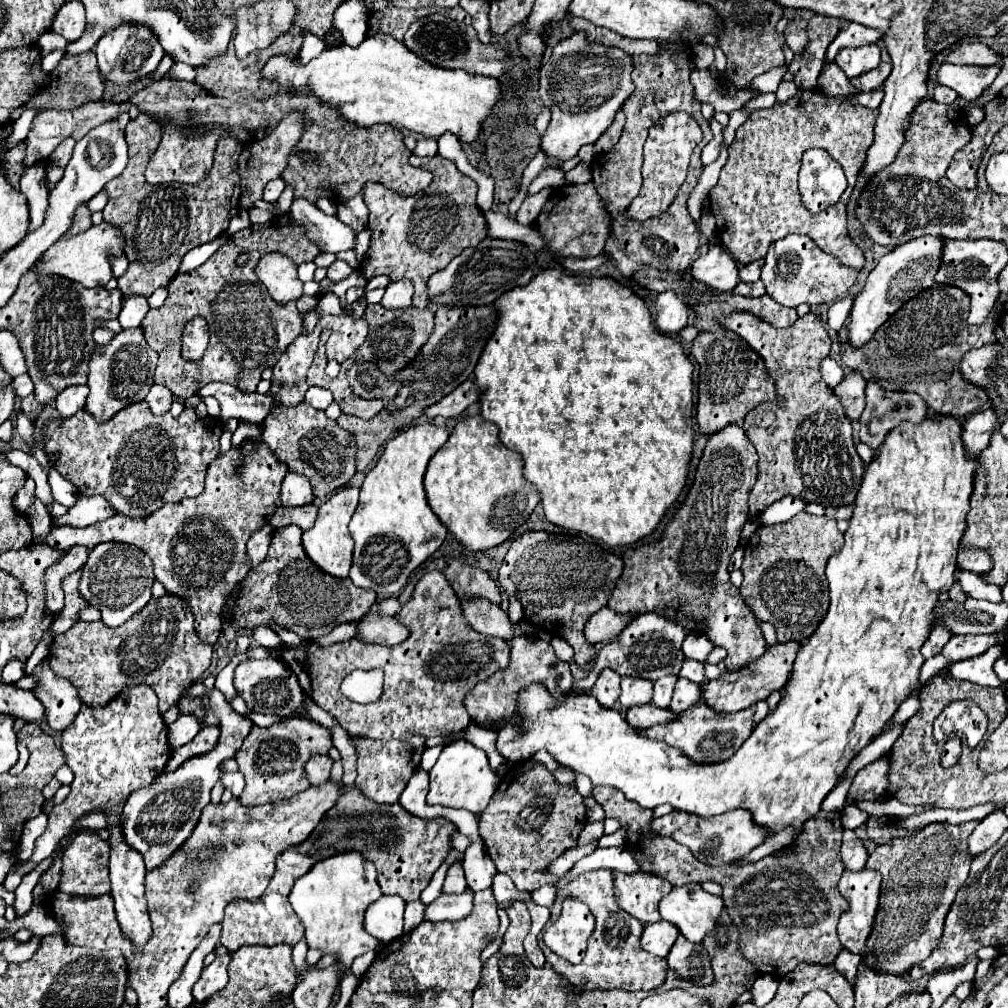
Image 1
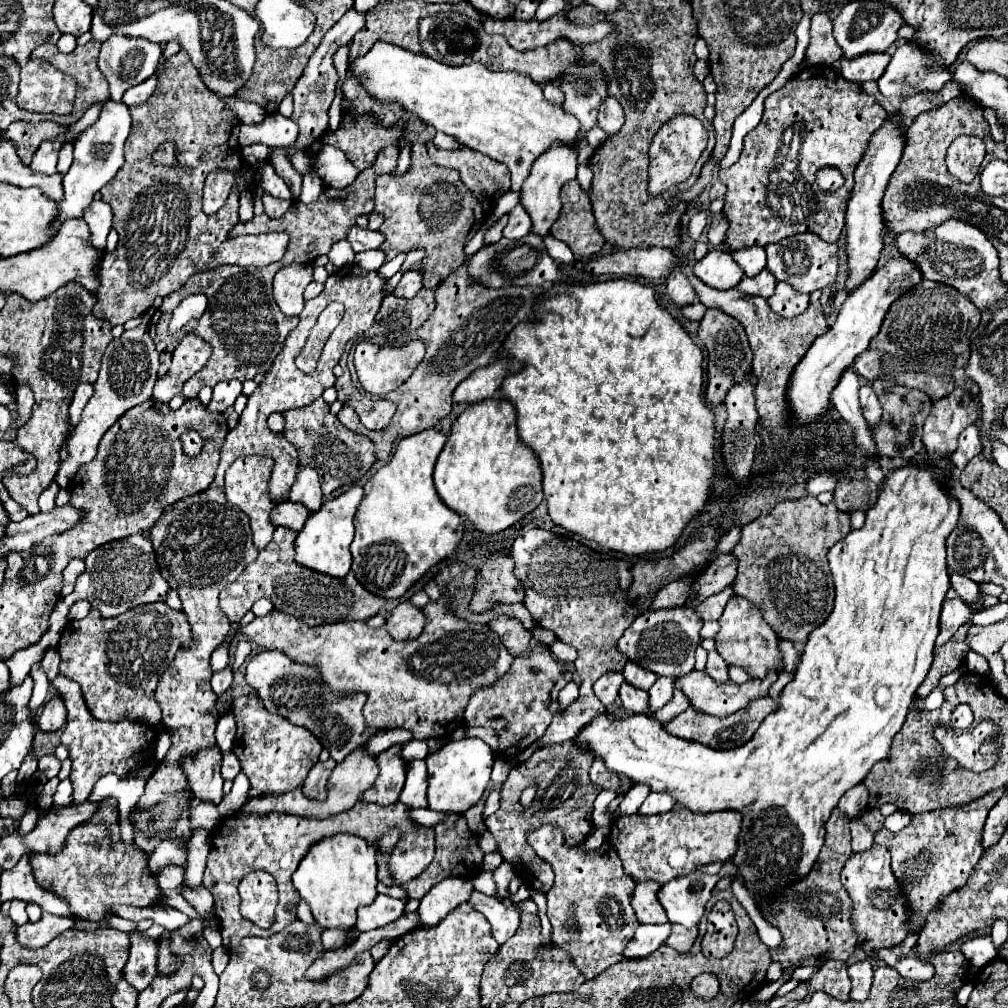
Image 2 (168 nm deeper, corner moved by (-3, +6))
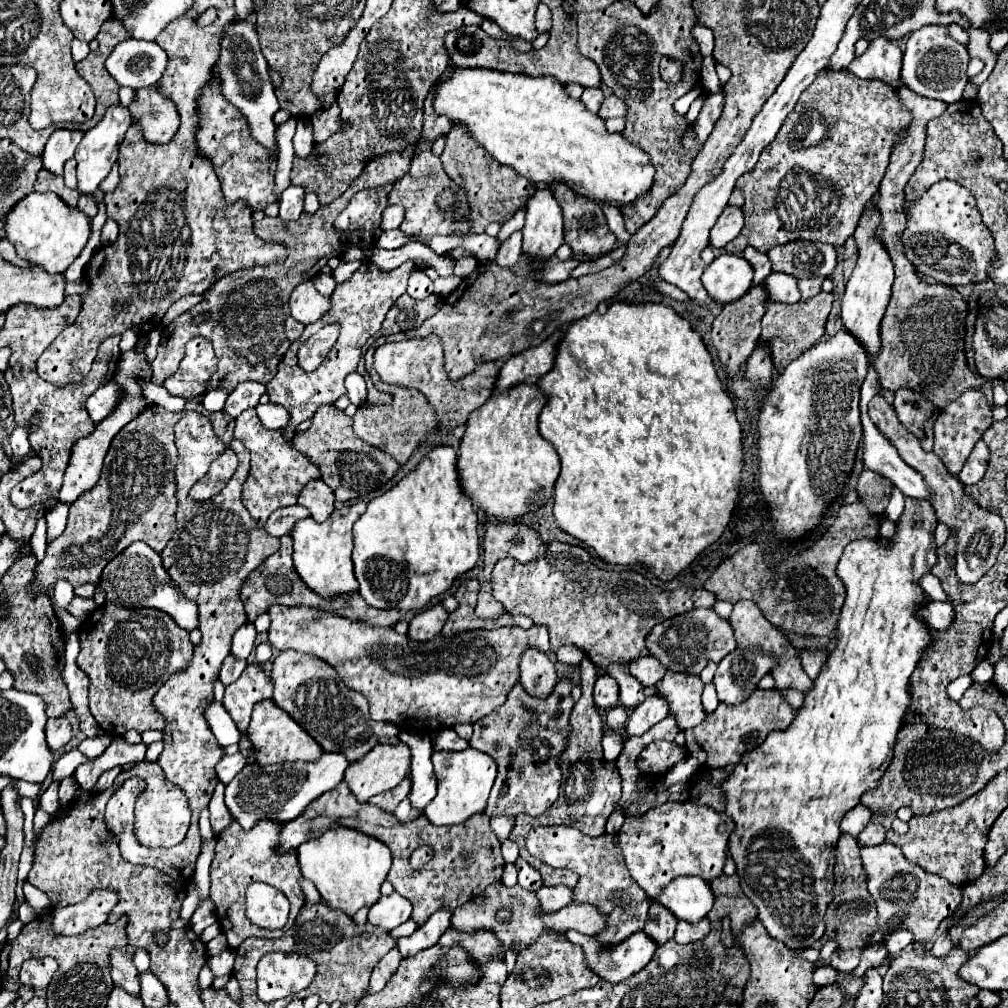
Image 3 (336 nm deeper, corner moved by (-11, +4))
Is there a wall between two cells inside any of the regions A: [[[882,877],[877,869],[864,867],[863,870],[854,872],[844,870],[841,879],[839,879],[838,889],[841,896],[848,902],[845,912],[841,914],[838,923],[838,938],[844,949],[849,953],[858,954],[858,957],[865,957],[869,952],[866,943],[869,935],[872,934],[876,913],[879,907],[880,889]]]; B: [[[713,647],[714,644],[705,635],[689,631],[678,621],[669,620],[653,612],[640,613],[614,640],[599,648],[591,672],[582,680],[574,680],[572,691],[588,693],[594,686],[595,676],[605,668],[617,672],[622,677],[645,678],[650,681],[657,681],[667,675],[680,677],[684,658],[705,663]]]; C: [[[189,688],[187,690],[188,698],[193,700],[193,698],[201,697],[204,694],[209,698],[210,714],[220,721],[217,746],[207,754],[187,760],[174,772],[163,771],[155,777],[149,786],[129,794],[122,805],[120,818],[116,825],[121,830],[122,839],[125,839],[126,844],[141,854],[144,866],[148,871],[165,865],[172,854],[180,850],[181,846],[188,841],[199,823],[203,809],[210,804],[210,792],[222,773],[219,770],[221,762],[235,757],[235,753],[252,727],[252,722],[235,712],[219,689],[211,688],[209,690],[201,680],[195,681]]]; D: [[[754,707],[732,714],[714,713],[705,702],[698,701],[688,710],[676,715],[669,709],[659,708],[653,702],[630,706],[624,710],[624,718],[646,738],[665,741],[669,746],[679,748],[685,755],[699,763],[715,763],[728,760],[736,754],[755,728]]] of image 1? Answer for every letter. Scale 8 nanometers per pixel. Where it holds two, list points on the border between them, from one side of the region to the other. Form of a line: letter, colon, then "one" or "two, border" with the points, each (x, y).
A: one
B: two, border (690, 631), (681, 645), (681, 650), (685, 657)
C: one
D: two, border (675, 714), (664, 723), (639, 730)

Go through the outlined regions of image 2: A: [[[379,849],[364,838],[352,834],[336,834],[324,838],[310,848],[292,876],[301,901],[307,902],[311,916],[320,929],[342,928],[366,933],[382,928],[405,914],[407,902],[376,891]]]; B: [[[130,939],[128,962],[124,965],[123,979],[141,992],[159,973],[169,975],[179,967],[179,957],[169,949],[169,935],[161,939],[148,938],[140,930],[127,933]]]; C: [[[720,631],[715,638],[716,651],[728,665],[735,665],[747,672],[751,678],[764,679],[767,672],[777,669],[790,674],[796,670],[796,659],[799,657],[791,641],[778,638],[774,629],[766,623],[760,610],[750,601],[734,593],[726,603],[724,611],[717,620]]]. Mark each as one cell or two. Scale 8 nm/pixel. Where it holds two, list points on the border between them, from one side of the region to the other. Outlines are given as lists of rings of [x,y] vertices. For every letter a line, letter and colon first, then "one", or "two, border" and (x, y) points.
A: two, border (379, 893), (370, 903), (362, 905), (356, 911), (355, 926)
B: two, border (160, 939), (159, 947), (156, 951), (156, 968), (159, 972)
C: two, border (779, 639), (777, 648), (782, 657), (782, 670)

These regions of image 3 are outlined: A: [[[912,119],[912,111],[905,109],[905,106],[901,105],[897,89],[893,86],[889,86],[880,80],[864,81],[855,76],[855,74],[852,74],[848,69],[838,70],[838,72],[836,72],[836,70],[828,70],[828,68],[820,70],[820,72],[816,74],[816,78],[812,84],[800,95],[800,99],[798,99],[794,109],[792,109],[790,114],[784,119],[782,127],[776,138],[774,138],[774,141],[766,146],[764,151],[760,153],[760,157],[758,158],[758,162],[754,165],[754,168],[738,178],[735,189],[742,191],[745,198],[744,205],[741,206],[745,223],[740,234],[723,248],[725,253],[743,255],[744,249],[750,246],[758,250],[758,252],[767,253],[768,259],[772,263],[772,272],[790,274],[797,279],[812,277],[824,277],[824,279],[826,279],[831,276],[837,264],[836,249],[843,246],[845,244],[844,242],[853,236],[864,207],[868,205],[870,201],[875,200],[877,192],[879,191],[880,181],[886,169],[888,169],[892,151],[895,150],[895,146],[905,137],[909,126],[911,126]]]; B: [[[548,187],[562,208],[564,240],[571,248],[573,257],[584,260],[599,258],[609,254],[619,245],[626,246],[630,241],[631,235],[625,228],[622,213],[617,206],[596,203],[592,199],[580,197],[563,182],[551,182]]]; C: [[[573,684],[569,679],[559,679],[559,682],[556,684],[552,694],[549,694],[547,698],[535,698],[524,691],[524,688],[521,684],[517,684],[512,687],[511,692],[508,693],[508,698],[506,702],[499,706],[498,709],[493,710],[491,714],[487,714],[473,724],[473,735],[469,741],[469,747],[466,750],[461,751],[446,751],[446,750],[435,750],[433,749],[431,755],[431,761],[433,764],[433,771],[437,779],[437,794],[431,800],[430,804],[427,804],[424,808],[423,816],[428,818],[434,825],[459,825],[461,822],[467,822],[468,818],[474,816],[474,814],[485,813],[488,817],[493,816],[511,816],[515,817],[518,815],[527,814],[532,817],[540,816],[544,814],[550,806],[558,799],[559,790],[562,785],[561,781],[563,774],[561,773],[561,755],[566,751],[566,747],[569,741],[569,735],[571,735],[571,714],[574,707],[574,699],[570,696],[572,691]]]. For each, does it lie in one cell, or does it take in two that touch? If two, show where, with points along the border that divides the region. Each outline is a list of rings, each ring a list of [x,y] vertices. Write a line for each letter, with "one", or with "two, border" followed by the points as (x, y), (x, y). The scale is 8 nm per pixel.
A: two, border (835, 249), (830, 243), (808, 239), (794, 239), (774, 245), (767, 253)
B: two, border (599, 203), (607, 226), (615, 236), (618, 245)
C: two, border (469, 747), (484, 751), (496, 766), (496, 775), (483, 809), (484, 812)

